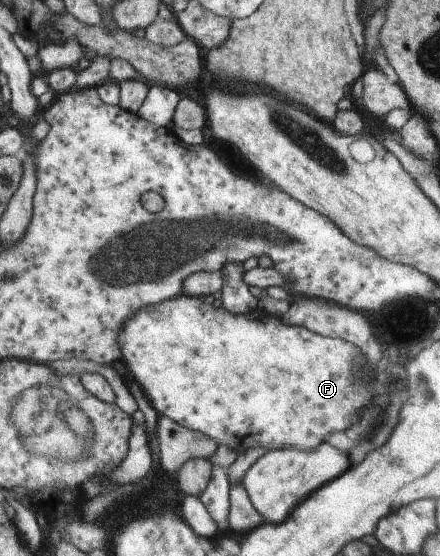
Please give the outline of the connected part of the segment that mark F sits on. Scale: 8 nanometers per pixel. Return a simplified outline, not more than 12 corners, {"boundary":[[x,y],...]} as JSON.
{"boundary":[[145,307],[121,359],[238,453],[315,451],[398,381],[259,307]]}

